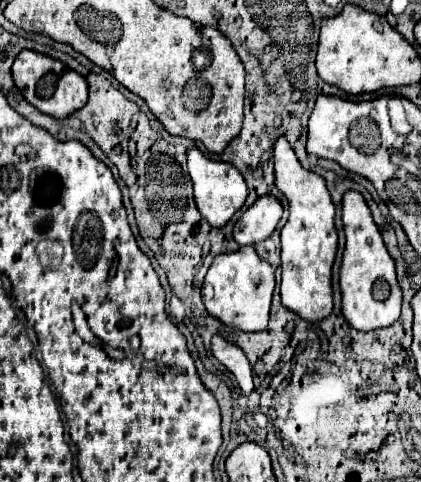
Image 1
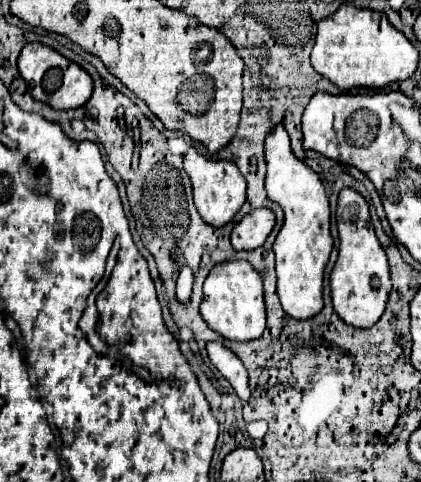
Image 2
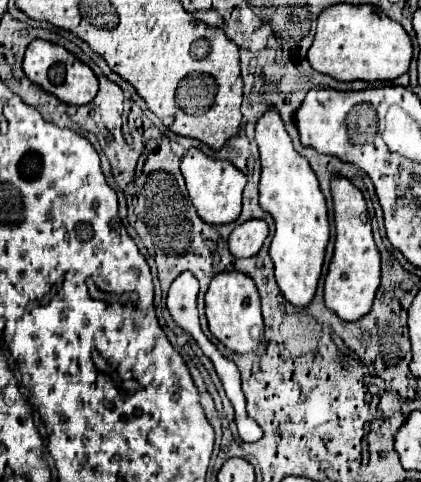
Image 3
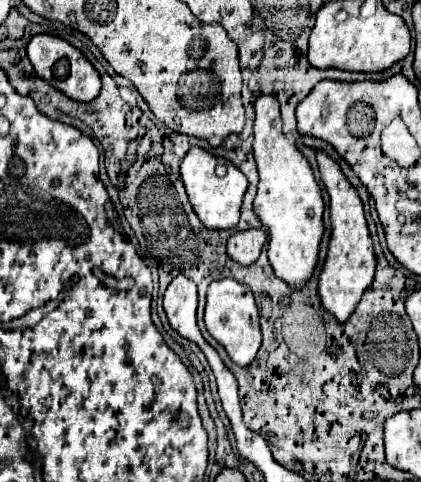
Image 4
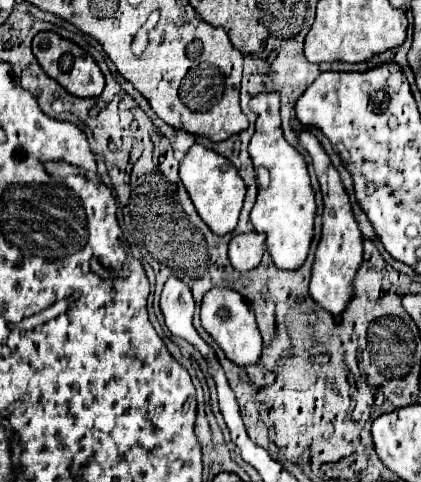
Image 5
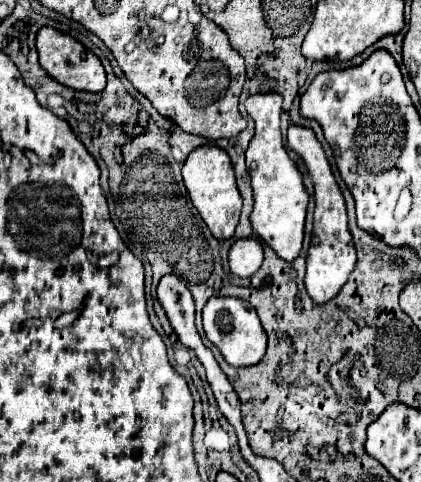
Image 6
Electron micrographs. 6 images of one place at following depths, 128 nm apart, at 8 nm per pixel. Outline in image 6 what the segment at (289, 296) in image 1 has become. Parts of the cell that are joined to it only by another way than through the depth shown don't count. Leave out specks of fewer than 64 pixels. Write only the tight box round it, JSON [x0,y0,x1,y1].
[246,92,308,260]

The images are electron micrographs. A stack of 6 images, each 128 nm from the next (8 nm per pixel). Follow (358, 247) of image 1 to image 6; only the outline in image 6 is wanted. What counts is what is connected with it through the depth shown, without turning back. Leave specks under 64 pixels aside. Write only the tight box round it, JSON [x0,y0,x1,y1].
[288,124,356,304]

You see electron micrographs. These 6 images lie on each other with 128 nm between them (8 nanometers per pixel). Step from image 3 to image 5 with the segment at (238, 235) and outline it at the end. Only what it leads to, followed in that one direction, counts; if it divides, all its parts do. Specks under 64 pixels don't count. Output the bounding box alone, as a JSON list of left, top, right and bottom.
[228,232,264,272]

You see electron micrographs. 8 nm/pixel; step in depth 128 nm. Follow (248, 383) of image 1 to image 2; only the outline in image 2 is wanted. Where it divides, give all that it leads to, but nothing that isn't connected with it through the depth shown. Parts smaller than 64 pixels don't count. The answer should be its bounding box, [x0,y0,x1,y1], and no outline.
[206,342,250,402]

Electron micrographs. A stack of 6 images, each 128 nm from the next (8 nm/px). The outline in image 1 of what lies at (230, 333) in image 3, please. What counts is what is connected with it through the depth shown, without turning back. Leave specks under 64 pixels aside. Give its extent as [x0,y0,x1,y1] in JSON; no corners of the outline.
[202,246,272,332]

